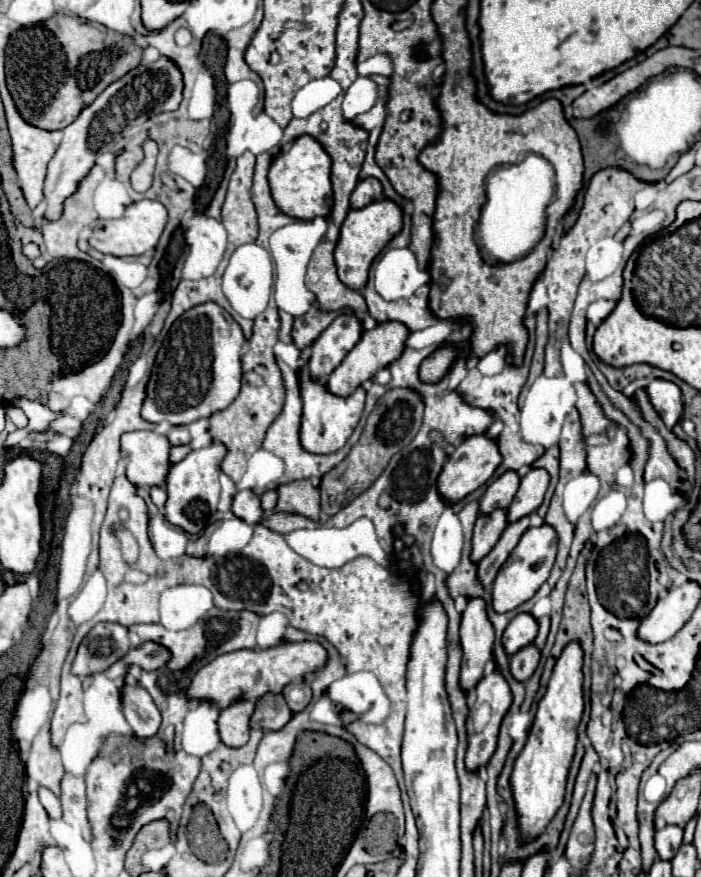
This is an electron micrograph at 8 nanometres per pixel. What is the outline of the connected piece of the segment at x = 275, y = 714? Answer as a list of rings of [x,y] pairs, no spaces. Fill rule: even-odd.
[[[265,694],[257,700],[251,724],[263,730],[281,730],[291,718],[293,712],[289,710],[283,694]]]

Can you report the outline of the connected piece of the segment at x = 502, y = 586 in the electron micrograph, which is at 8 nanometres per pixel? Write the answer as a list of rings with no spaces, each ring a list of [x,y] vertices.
[[[549,524],[527,528],[521,536],[517,548],[509,554],[507,562],[501,566],[495,582],[493,582],[493,608],[497,612],[509,612],[535,596],[541,584],[549,578],[551,566],[557,554],[557,532]]]

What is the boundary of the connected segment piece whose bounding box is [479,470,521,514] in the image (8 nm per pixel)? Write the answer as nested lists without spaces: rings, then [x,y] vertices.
[[[507,470],[495,482],[491,482],[479,502],[481,514],[489,514],[495,508],[507,508],[519,488],[519,482],[521,478],[519,474],[515,474],[515,470]]]

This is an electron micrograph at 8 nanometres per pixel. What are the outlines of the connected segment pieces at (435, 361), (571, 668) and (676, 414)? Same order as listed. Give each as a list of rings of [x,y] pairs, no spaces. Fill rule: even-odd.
[[[441,346],[437,348],[431,356],[427,356],[421,364],[421,370],[419,370],[419,376],[423,382],[437,382],[445,376],[445,372],[449,370],[451,362],[455,360],[457,356],[457,350],[451,348],[451,346]]]
[[[571,642],[571,646],[563,650],[559,662],[555,664],[547,692],[539,702],[527,744],[517,756],[511,774],[511,790],[519,812],[519,828],[523,840],[533,840],[535,836],[539,836],[563,804],[565,782],[575,754],[577,726],[581,722],[583,706],[583,648],[579,646],[579,642]]]
[[[655,378],[647,386],[647,392],[651,396],[655,410],[661,414],[663,422],[667,426],[675,426],[683,416],[683,394],[679,386],[671,380]]]

